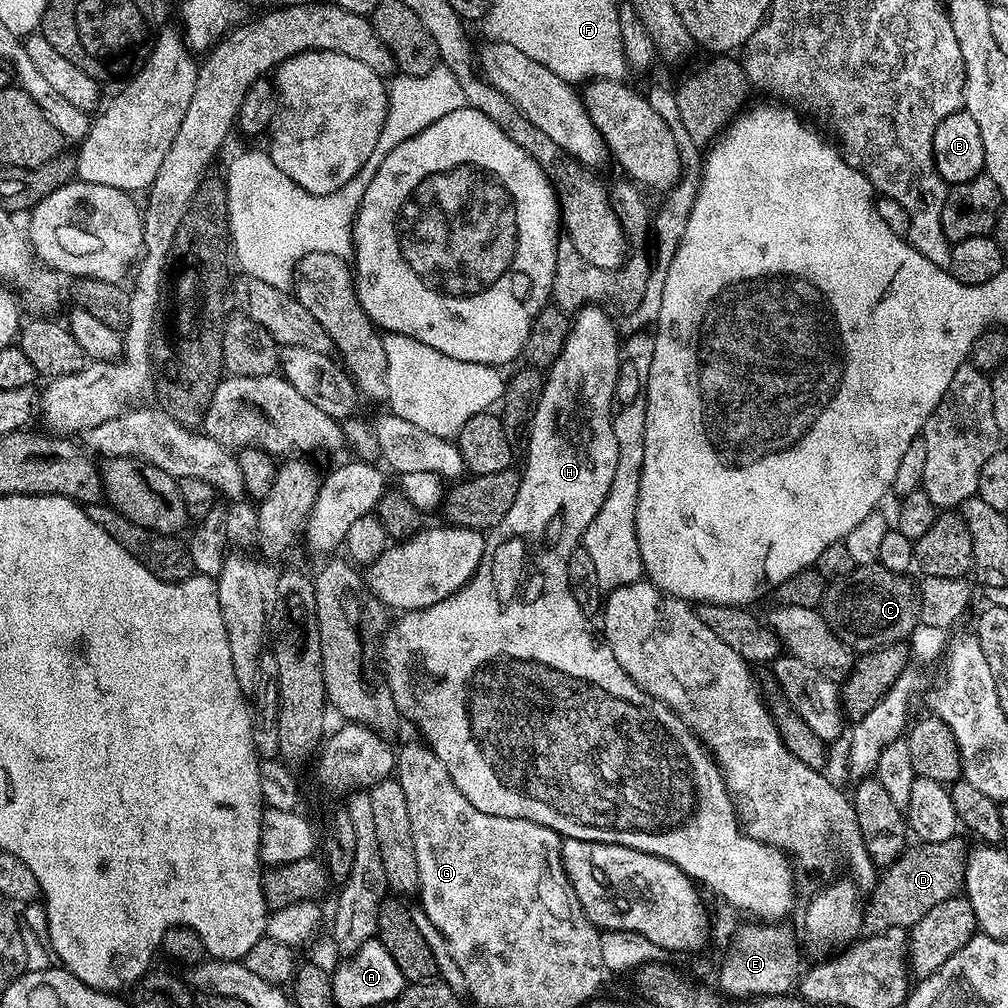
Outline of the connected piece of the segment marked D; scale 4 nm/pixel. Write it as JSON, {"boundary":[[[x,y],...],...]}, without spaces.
{"boundary":[[[960,838],[946,842],[923,842],[915,845],[916,852],[905,850],[892,864],[883,869],[882,878],[867,893],[868,905],[862,908],[862,928],[868,934],[884,934],[889,930],[910,930],[938,902],[949,900],[962,888],[962,853],[965,851]]]}

